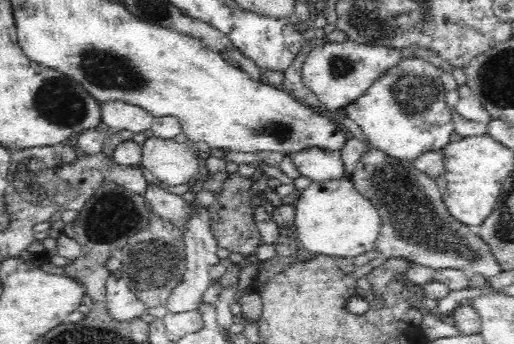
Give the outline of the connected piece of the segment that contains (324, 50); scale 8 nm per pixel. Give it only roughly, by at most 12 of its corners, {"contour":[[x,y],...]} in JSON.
{"contour":[[322,42],[302,64],[326,108],[362,98],[407,55],[439,70],[429,50]]}

